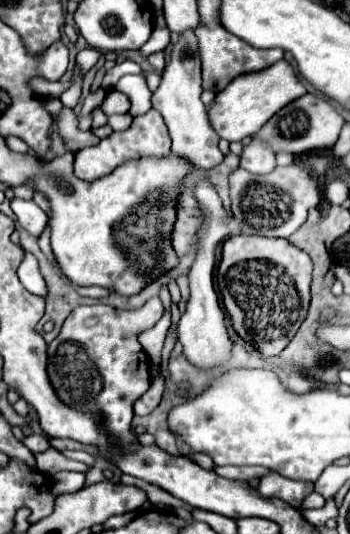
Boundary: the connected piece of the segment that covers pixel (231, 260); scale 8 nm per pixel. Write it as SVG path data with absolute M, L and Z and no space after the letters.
M229 236L223 242L223 256L217 268L217 286L223 298L225 310L239 338L253 344L257 352L265 358L277 356L289 340L295 336L297 328L307 316L309 308L309 284L311 284L311 260L305 252L293 248L287 240L269 240L263 236Z

